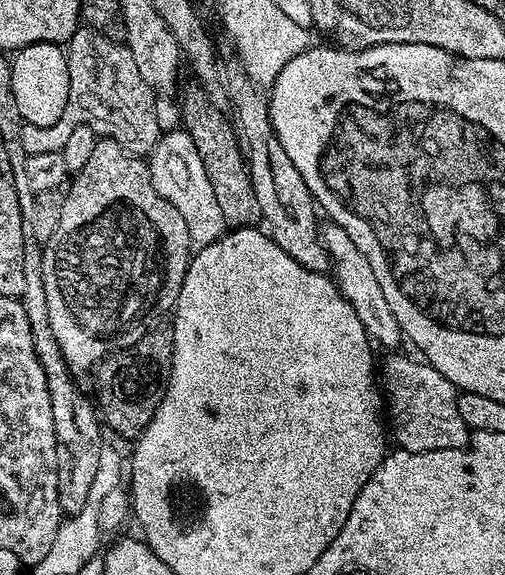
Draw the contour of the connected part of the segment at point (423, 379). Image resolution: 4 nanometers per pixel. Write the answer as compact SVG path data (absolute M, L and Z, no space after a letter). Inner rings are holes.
M390 354L380 364L380 380L384 385L384 404L388 409L388 428L403 452L431 452L464 448L472 436L458 409L459 389L440 370L425 362L417 364L406 356Z

